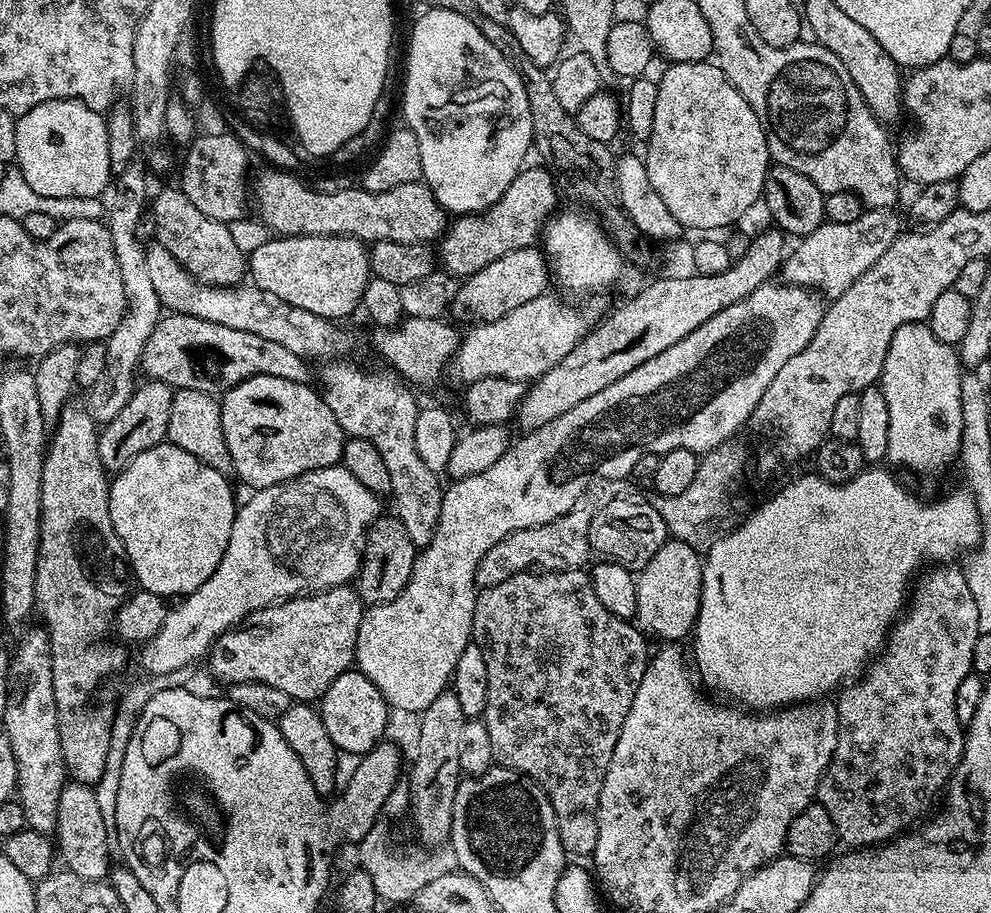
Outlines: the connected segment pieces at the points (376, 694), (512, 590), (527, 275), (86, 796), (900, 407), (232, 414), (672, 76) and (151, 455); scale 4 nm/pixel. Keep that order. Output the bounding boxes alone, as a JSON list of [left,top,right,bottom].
[[318,670,390,758],[472,570,650,858],[450,247,550,322],[55,783,110,880],[878,323,964,476],[220,376,346,489],[643,62,770,229],[108,442,238,598]]

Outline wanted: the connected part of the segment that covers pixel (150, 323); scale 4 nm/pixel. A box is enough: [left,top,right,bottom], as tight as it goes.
[85,264,162,425]

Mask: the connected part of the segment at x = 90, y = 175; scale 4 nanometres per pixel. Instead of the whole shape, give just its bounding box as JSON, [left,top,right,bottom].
[15,100,110,196]

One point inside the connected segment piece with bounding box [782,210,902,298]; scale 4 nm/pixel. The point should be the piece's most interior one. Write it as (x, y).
(830, 259)

